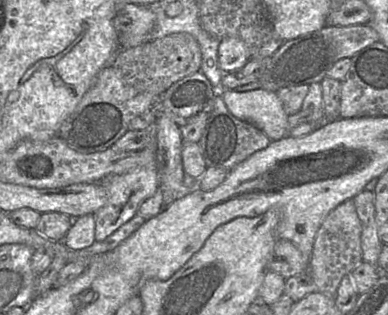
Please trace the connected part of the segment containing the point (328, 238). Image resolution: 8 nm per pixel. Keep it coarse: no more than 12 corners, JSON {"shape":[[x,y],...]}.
{"shape":[[353,199],[317,231],[309,273],[317,292],[335,297],[363,261]]}

